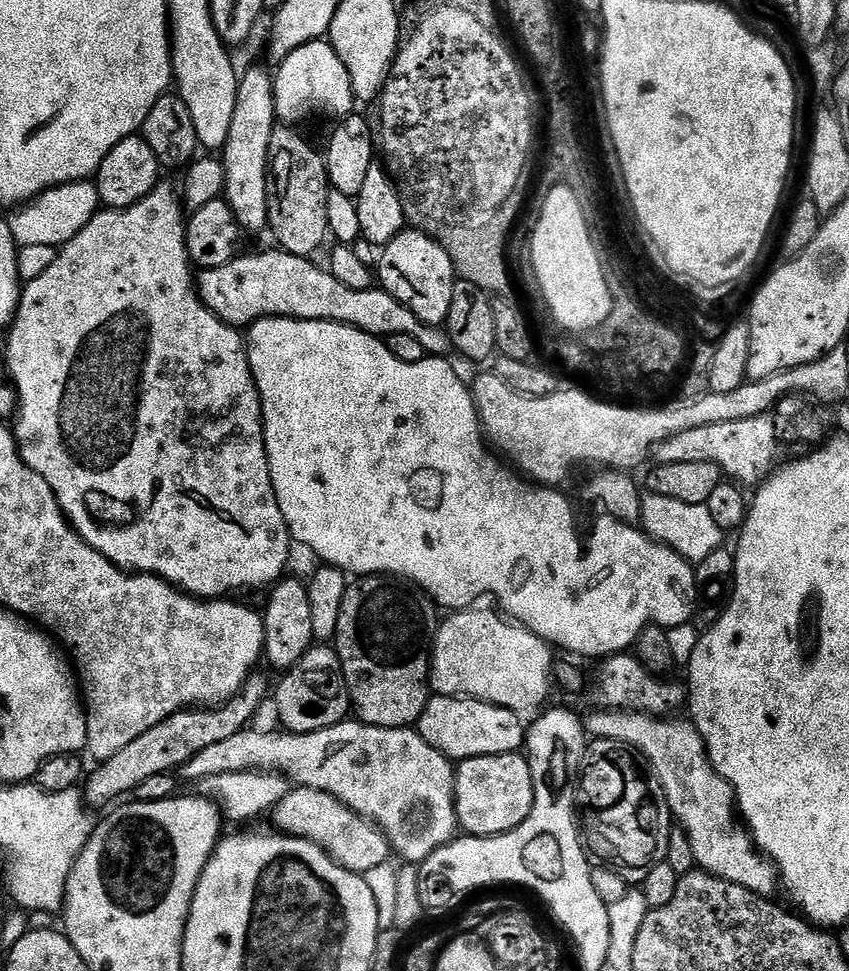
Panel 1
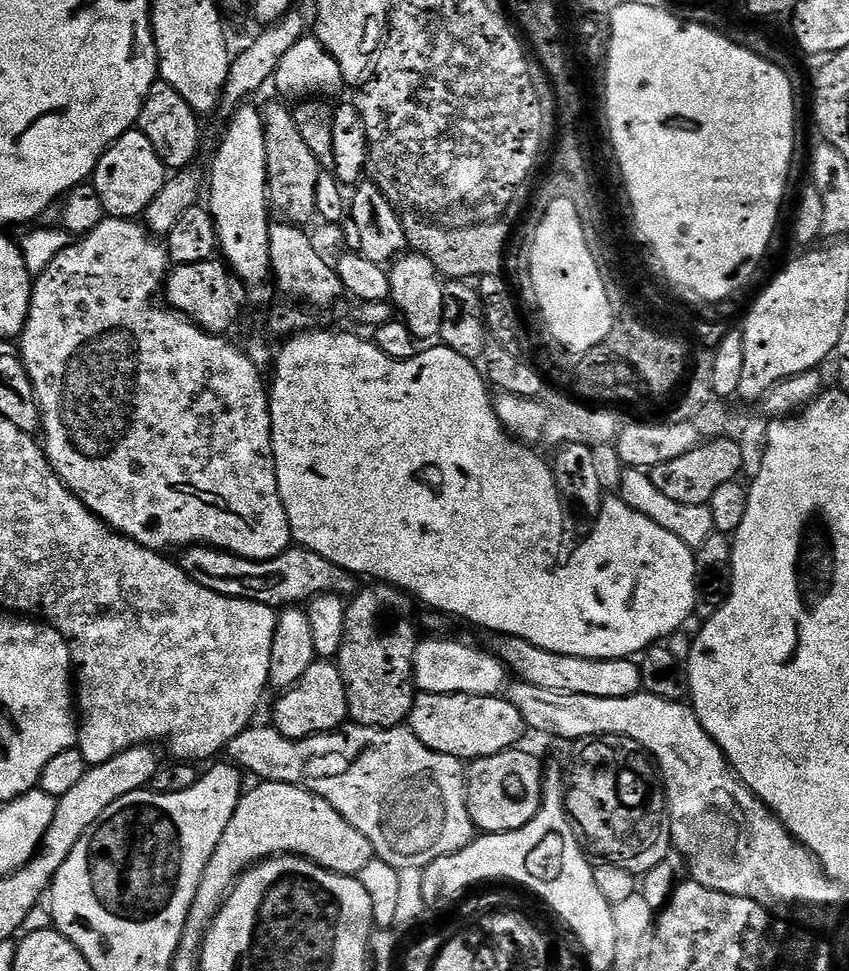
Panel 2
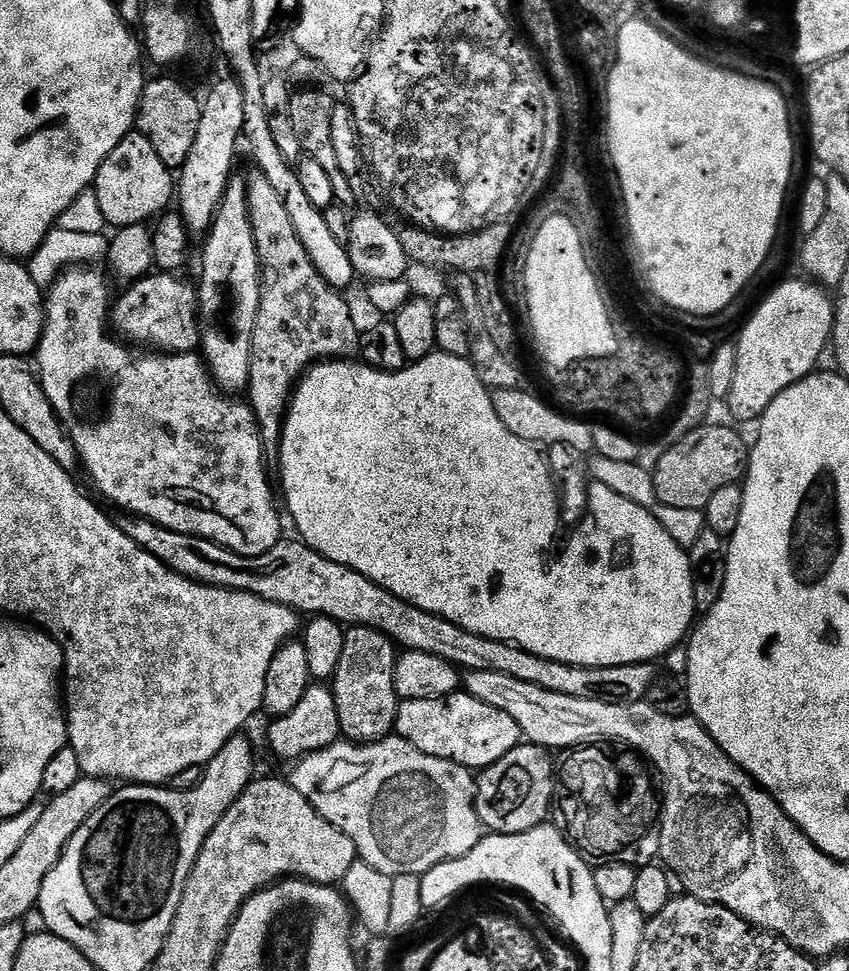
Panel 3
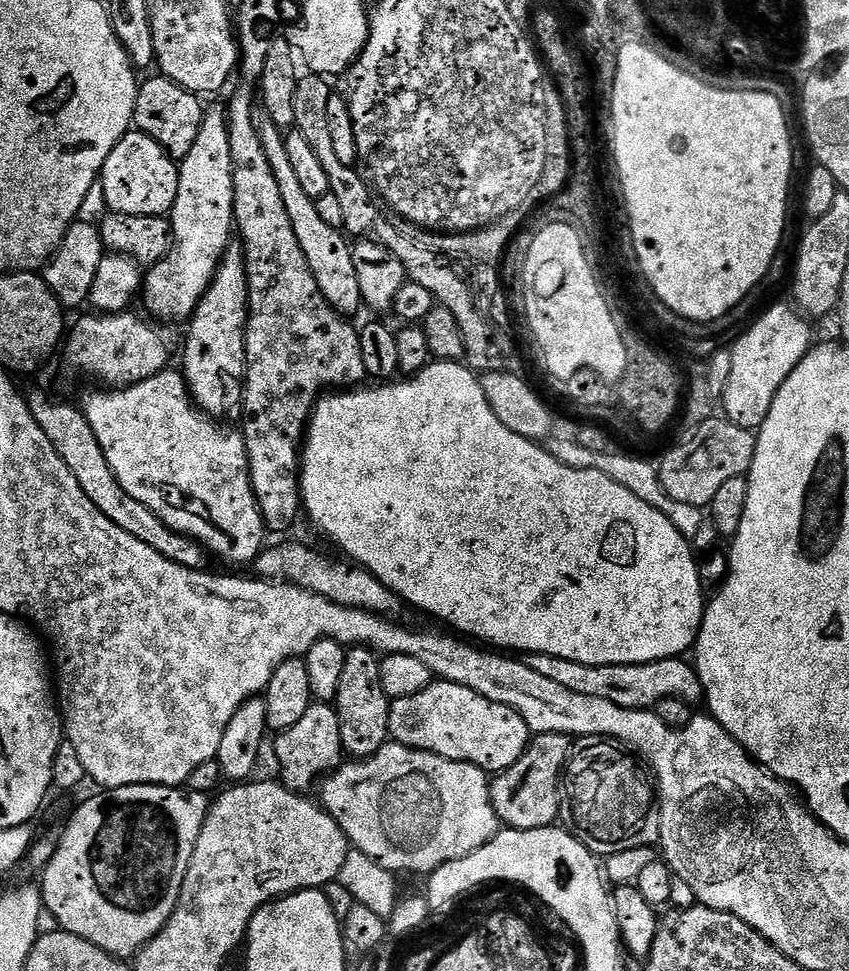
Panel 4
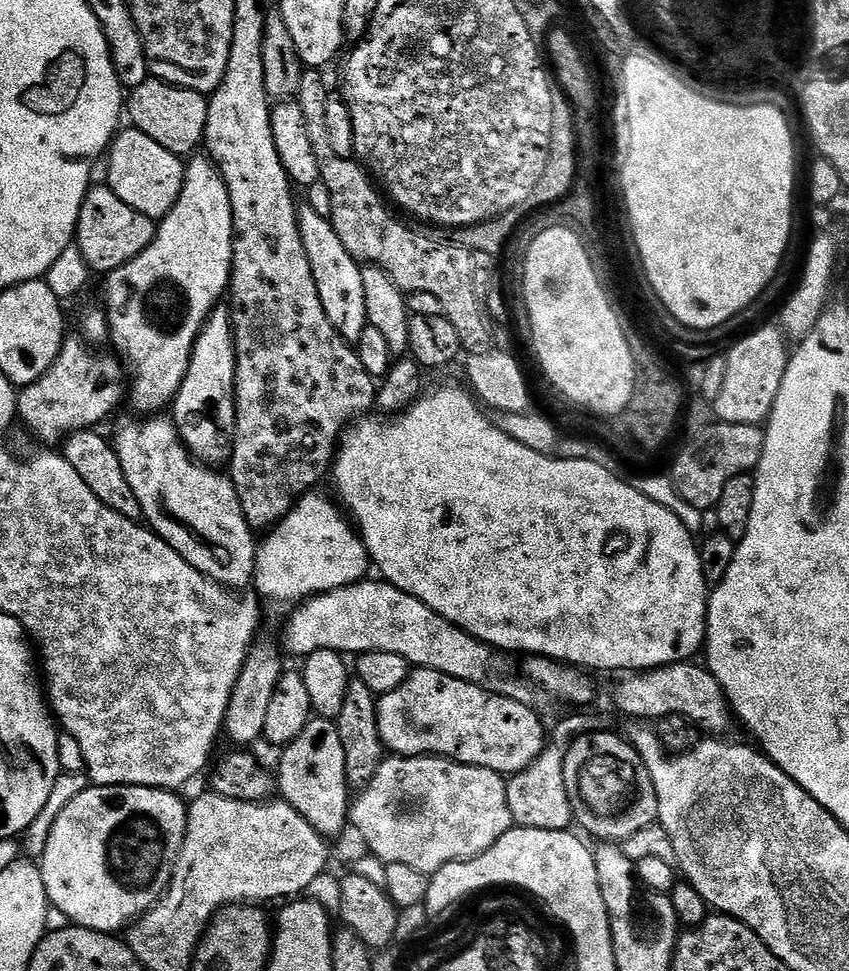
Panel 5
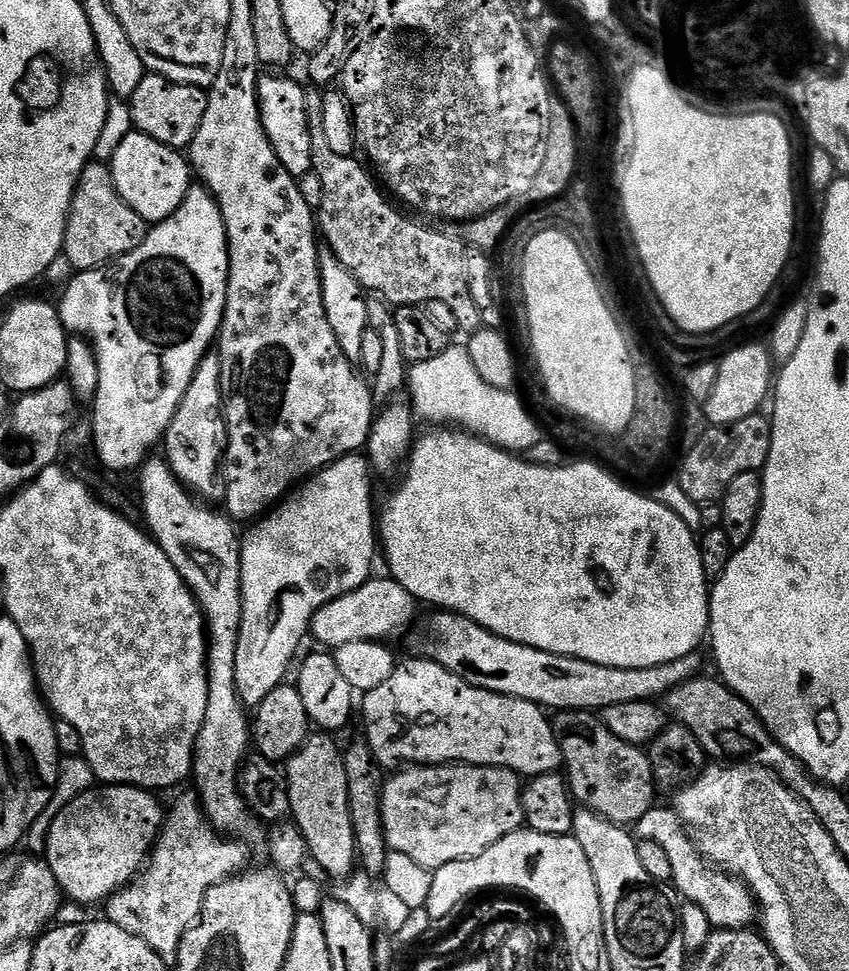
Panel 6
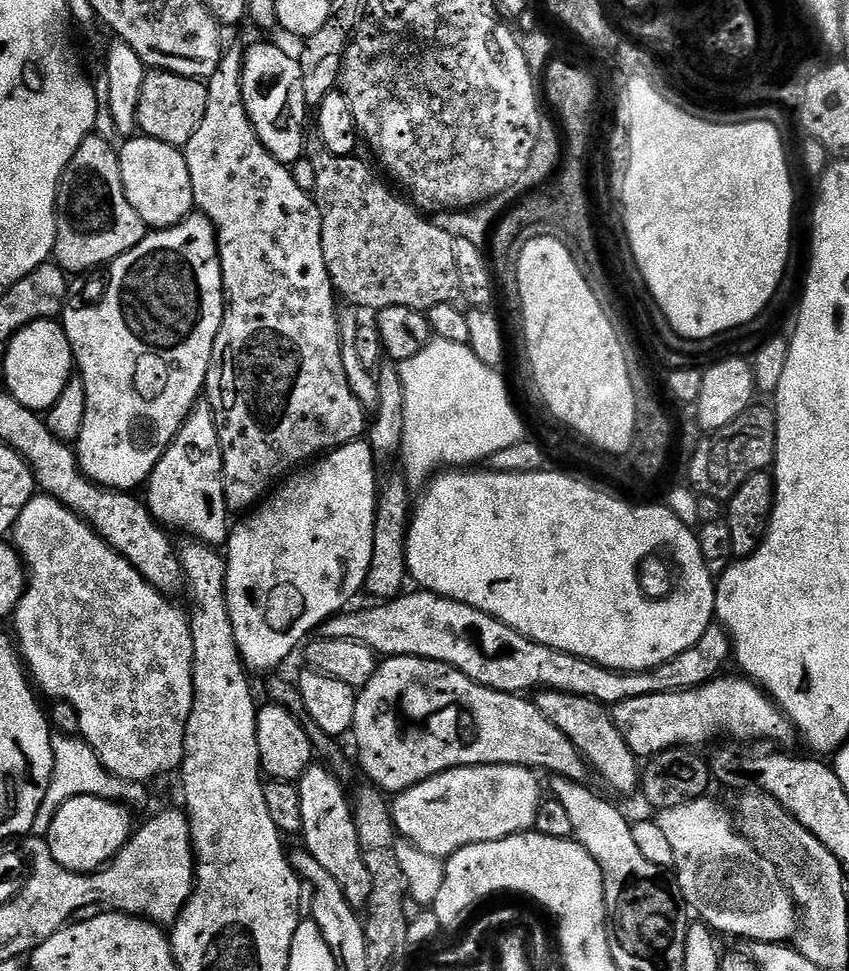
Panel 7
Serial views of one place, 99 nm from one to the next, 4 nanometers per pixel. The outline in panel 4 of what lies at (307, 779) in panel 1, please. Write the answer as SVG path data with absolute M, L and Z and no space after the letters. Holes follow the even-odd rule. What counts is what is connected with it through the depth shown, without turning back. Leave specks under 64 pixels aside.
M395 742L384 744L376 755L366 760L341 763L323 781L319 792L324 811L332 815L334 822L338 822L348 837L349 845L355 851L374 858L378 866L394 874L431 874L446 862L454 862L470 855L483 844L489 844L502 828L492 805L489 773L473 764L435 756L432 752L417 752L415 748L407 748Z

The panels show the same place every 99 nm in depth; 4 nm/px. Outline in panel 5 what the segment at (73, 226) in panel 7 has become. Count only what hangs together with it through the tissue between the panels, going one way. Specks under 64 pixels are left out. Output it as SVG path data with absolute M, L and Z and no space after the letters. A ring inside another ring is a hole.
M89 187L76 223L74 244L93 273L107 274L138 258L138 254L142 254L142 250L154 242L157 227L157 221L151 220L146 214L138 214L134 206L126 206L112 188Z

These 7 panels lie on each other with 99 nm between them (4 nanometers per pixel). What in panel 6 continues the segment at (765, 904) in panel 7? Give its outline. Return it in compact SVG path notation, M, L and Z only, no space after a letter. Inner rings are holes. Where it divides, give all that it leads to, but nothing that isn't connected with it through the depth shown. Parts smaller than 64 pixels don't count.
M653 806L646 814L642 814L640 821L635 824L634 835L637 841L649 840L650 842L658 842L658 846L662 846L662 850L666 850L666 854L670 857L671 883L687 903L697 904L702 906L702 910L706 910L706 918L710 918L713 929L742 928L751 925L751 920L755 921L758 916L758 904L753 897L751 888L739 876L733 876L732 873L723 871L705 860L700 855L696 845L692 843L692 837L686 831L676 811L671 807L660 807Z

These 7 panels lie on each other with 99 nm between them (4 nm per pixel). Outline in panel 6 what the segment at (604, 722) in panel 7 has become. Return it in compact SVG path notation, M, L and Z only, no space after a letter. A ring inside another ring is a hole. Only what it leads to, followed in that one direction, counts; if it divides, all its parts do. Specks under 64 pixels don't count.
M557 711L554 727L564 759L562 768L566 773L568 791L580 808L589 808L621 826L635 826L642 814L657 803L658 789L647 751L627 744L619 734L611 732L596 712Z

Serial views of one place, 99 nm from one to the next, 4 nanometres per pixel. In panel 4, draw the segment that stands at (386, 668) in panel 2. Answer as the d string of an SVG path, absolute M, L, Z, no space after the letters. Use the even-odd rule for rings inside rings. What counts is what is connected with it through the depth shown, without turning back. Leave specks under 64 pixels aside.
M352 646L346 651L346 666L342 666L342 679L334 707L338 714L338 734L342 734L342 746L349 757L366 760L376 755L378 749L389 743L390 706L386 690L382 690L381 657L371 648Z

